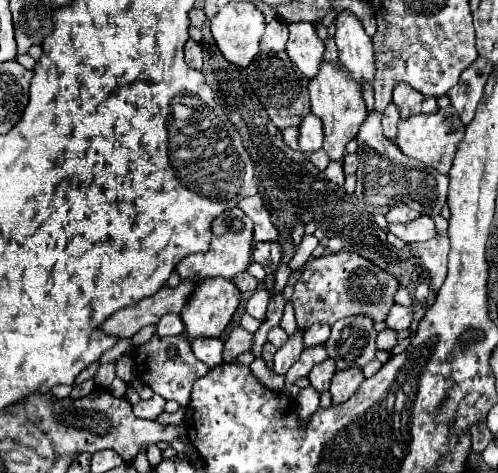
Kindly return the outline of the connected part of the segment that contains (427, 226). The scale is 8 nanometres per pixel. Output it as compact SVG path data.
M419 216L413 222L405 222L405 224L393 224L389 226L389 232L393 232L397 238L401 238L403 242L425 242L431 240L433 236L437 236L435 230L435 222L429 216Z

